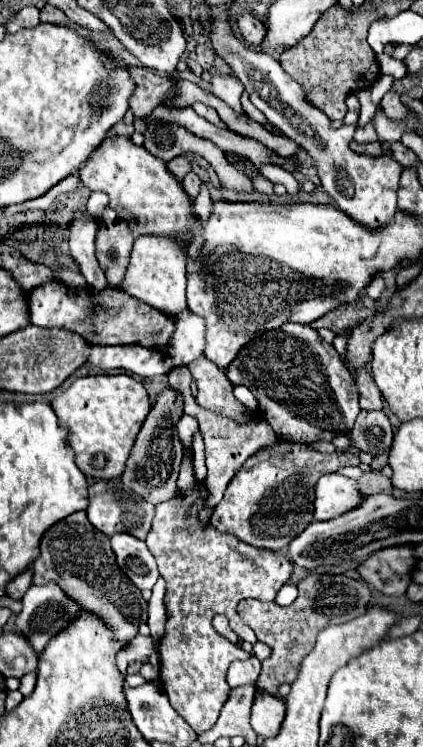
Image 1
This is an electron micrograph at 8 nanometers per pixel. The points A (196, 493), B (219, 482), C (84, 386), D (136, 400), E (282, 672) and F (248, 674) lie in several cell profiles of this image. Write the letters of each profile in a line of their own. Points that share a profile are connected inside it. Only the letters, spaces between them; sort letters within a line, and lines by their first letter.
A
B
C D
E
F

